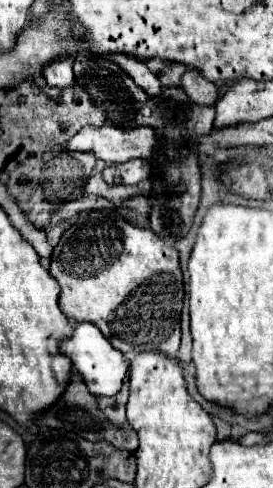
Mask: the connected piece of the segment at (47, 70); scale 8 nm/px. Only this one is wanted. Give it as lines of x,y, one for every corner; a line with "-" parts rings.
64,57
48,67
44,67
44,79
50,87
72,87
74,85
74,75
72,75
72,59

